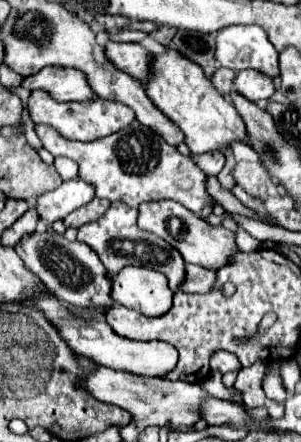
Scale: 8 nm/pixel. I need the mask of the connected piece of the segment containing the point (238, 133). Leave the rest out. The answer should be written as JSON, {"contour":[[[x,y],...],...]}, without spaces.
{"contour":[[[168,48],[164,54],[154,56],[152,78],[146,84],[146,94],[184,132],[184,142],[192,154],[222,150],[246,140],[246,126],[236,108],[216,92],[200,66],[178,56],[176,50]]]}

